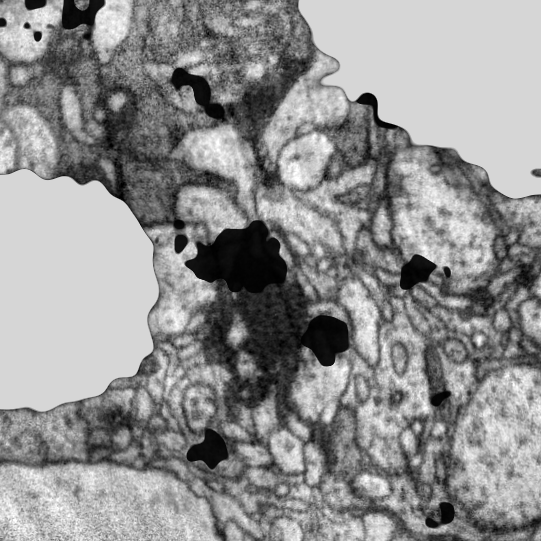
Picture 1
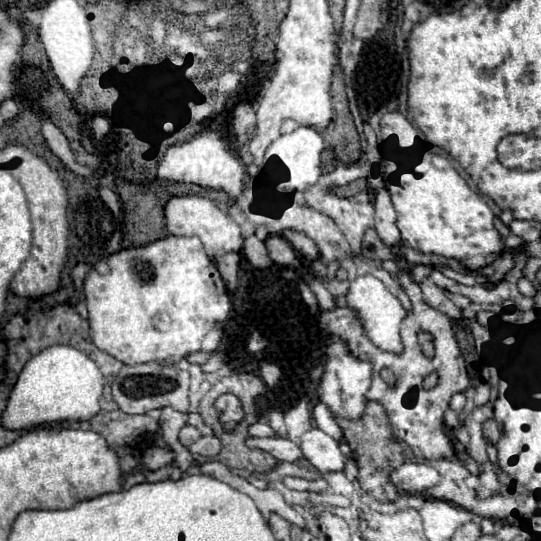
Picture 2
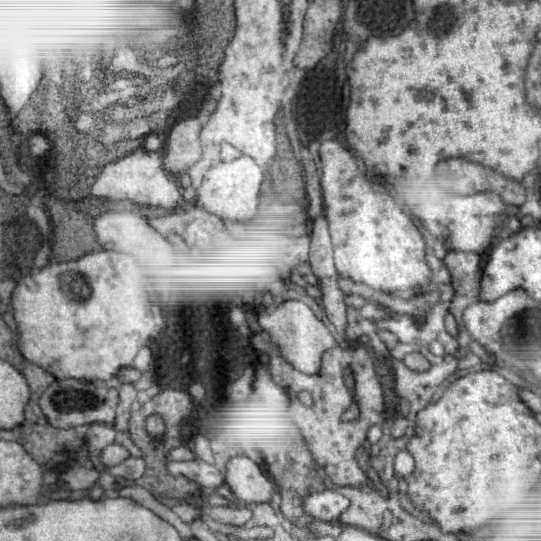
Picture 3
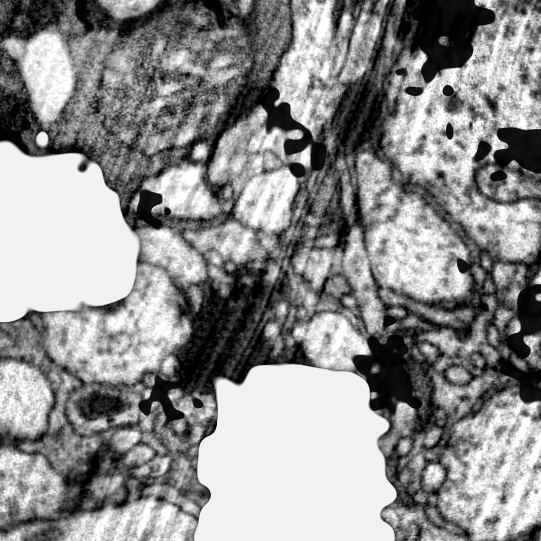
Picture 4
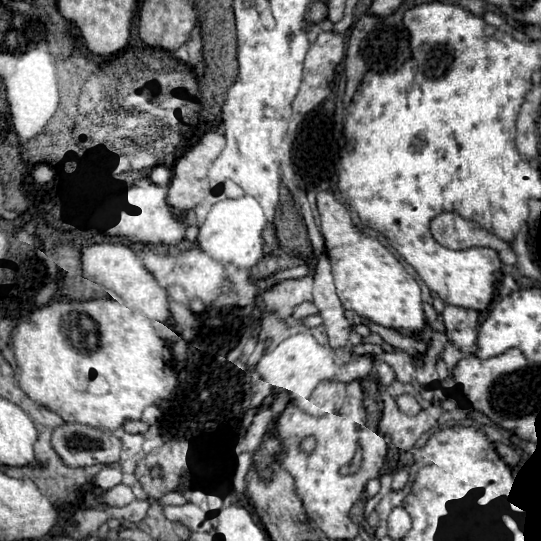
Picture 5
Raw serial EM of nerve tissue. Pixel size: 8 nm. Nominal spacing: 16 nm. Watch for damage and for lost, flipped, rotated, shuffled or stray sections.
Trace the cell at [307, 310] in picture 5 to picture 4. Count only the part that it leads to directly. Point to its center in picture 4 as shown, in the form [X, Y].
[336, 286]

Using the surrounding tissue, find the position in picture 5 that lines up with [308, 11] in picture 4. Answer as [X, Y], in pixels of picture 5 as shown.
[256, 42]

